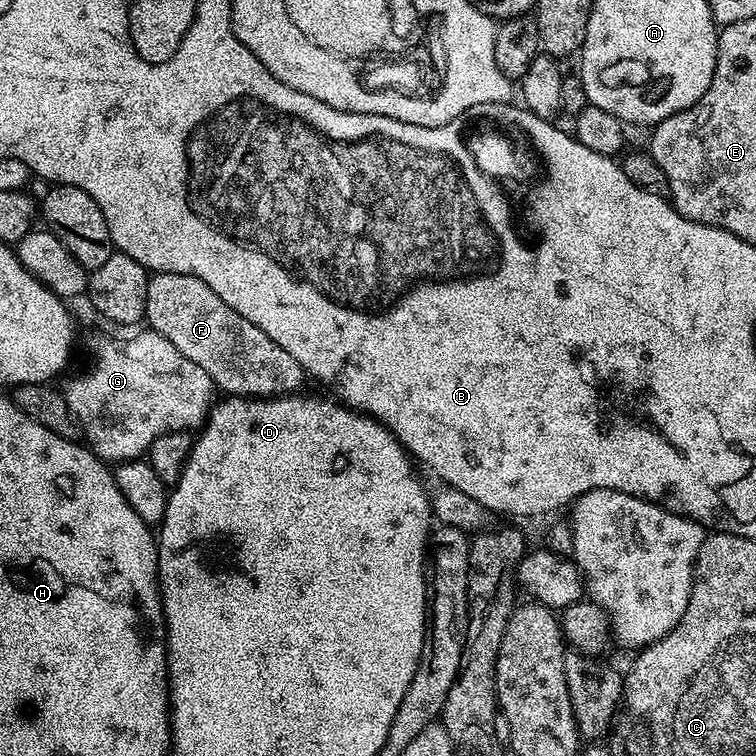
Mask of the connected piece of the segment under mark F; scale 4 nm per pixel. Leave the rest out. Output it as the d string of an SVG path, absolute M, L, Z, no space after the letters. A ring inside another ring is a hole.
M158 272L149 279L146 290L146 310L144 320L151 331L157 332L166 342L174 342L194 366L202 366L206 374L212 379L221 393L232 396L250 396L253 398L276 398L289 390L296 390L303 380L306 380L306 373L278 342L274 342L254 322L248 322L238 314L238 310L230 310L206 282L202 282L193 276L186 274L174 274L173 272Z

